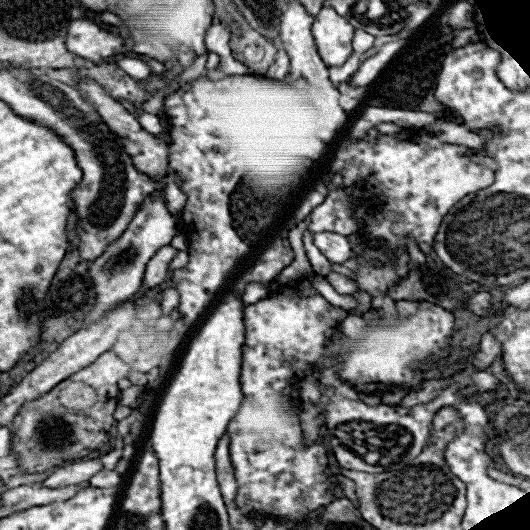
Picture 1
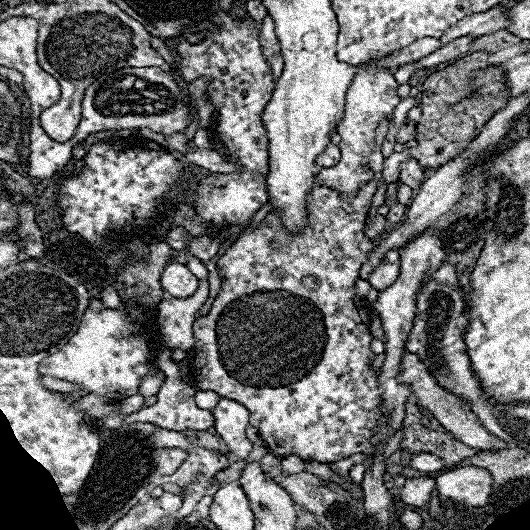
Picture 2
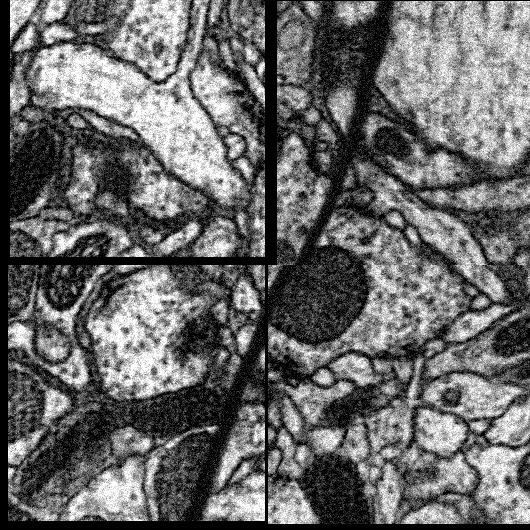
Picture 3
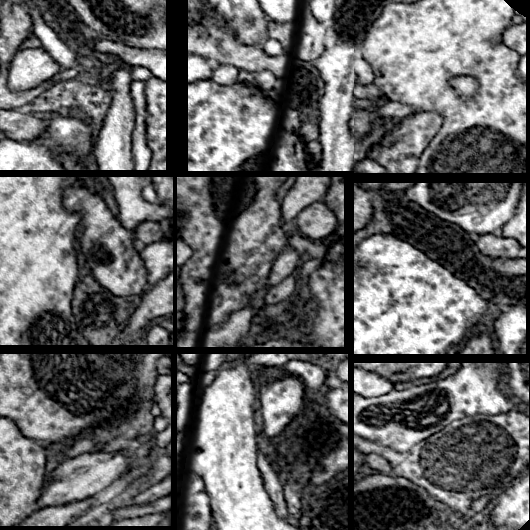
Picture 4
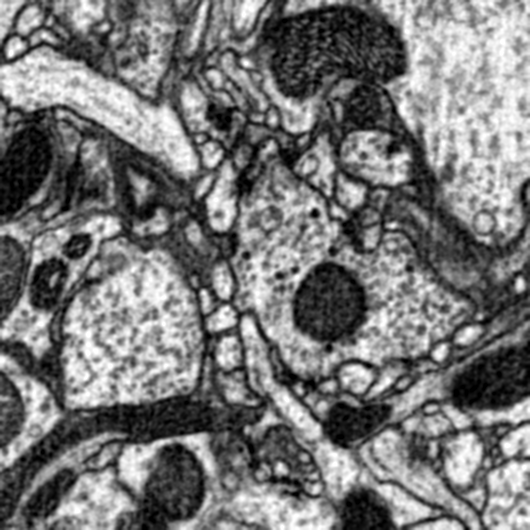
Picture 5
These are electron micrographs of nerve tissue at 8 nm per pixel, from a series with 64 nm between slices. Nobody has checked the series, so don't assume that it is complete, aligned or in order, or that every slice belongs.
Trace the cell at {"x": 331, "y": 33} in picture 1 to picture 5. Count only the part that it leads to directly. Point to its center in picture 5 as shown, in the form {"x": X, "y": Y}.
{"x": 463, "y": 451}

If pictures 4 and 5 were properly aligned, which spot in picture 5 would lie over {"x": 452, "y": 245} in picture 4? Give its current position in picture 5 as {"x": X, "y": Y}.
{"x": 136, "y": 423}

